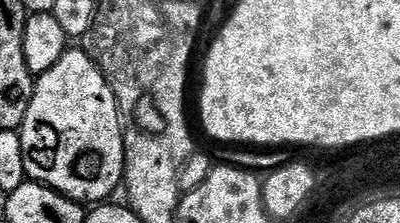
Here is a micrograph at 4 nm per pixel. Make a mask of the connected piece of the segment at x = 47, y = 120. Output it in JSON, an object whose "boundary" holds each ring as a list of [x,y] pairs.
{"boundary":[[[66,51],[60,58],[60,62],[56,62],[56,66],[52,66],[52,70],[41,73],[35,79],[32,102],[28,106],[28,114],[24,114],[24,122],[20,129],[20,135],[24,150],[24,170],[31,181],[45,184],[48,188],[55,188],[62,196],[67,196],[70,200],[77,200],[86,206],[97,206],[109,201],[113,197],[110,195],[117,188],[119,191],[126,174],[126,151],[124,150],[124,138],[122,137],[122,116],[118,113],[118,103],[116,102],[116,94],[112,94],[112,86],[108,86],[104,74],[96,66],[96,62],[92,57],[90,57],[89,51]]]}

